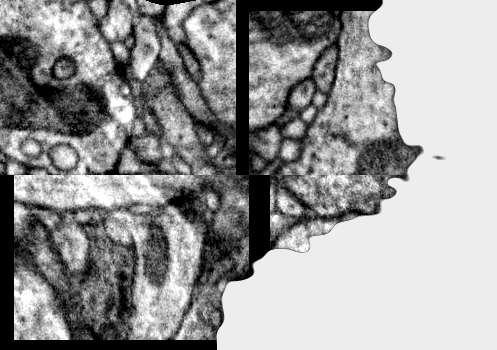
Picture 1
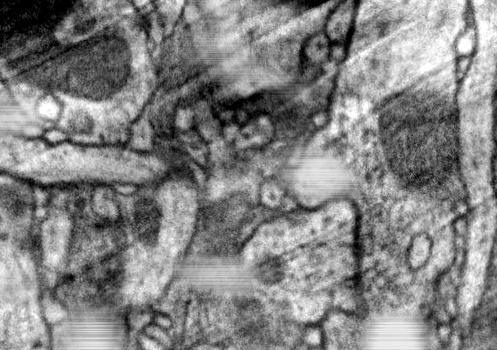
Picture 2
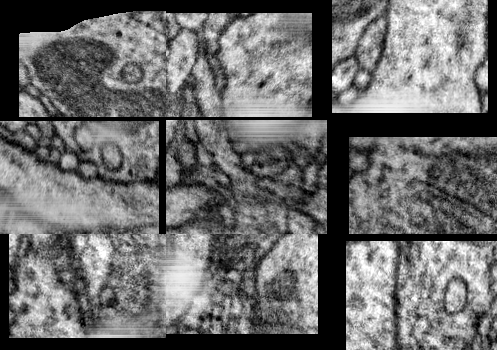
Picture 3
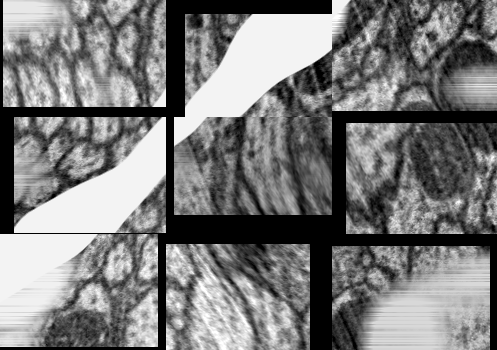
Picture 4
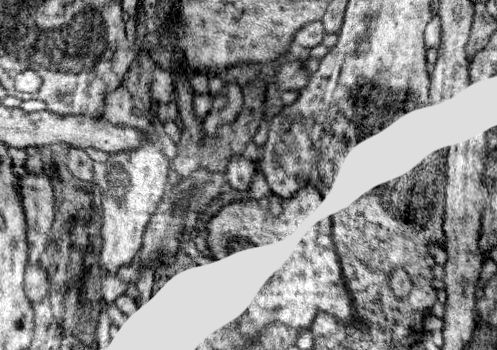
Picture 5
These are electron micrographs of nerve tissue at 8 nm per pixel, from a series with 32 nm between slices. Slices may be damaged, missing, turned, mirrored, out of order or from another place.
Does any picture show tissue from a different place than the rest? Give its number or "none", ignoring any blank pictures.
4

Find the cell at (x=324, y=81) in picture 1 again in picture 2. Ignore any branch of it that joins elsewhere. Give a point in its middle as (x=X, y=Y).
(x=339, y=27)

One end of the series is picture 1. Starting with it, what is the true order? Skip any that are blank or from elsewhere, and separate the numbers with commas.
1, 3, 2, 5

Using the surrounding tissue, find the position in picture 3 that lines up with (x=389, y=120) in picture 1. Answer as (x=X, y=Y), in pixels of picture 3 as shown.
(x=438, y=104)

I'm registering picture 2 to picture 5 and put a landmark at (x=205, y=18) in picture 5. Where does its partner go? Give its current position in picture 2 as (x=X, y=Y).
(x=230, y=52)

